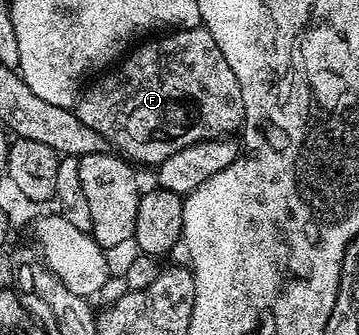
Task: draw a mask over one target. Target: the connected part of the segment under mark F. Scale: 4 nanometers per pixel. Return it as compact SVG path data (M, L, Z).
M202 26L172 30L137 43L115 67L93 79L81 91L74 111L79 120L90 126L90 130L98 130L98 134L102 134L102 138L106 138L119 155L136 166L159 166L166 158L170 158L170 154L194 142L231 137L232 131L235 128L237 131L244 123L242 90L238 86L238 78L234 78L234 70L230 70L226 58L222 58L218 42L214 42L214 38L210 38Z

